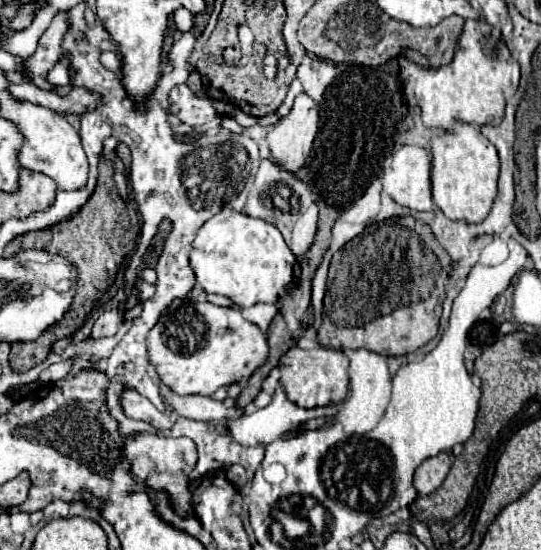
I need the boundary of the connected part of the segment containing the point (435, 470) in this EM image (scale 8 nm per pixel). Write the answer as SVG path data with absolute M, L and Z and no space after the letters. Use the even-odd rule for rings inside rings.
M438 453L436 457L426 459L414 473L414 487L420 495L434 493L442 481L446 479L450 465L452 465L452 453Z

